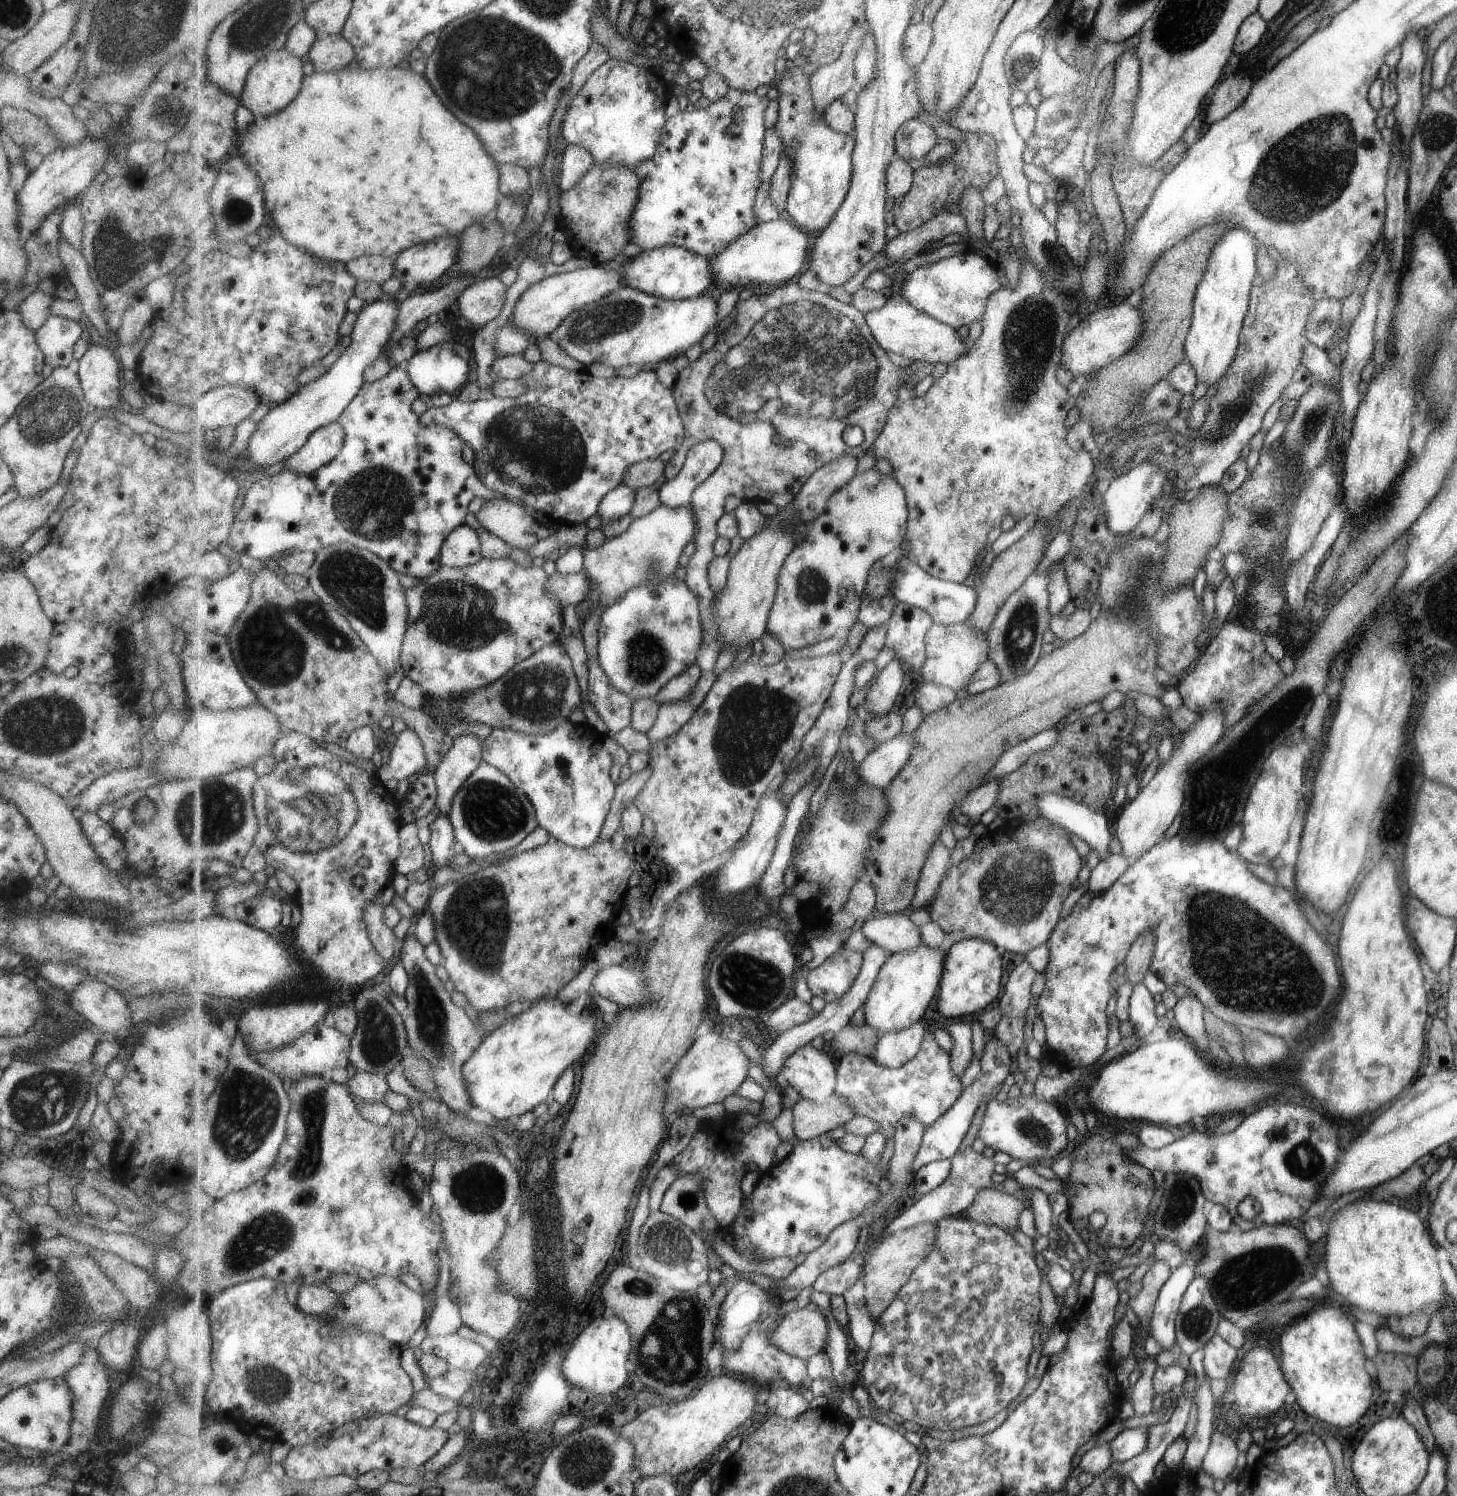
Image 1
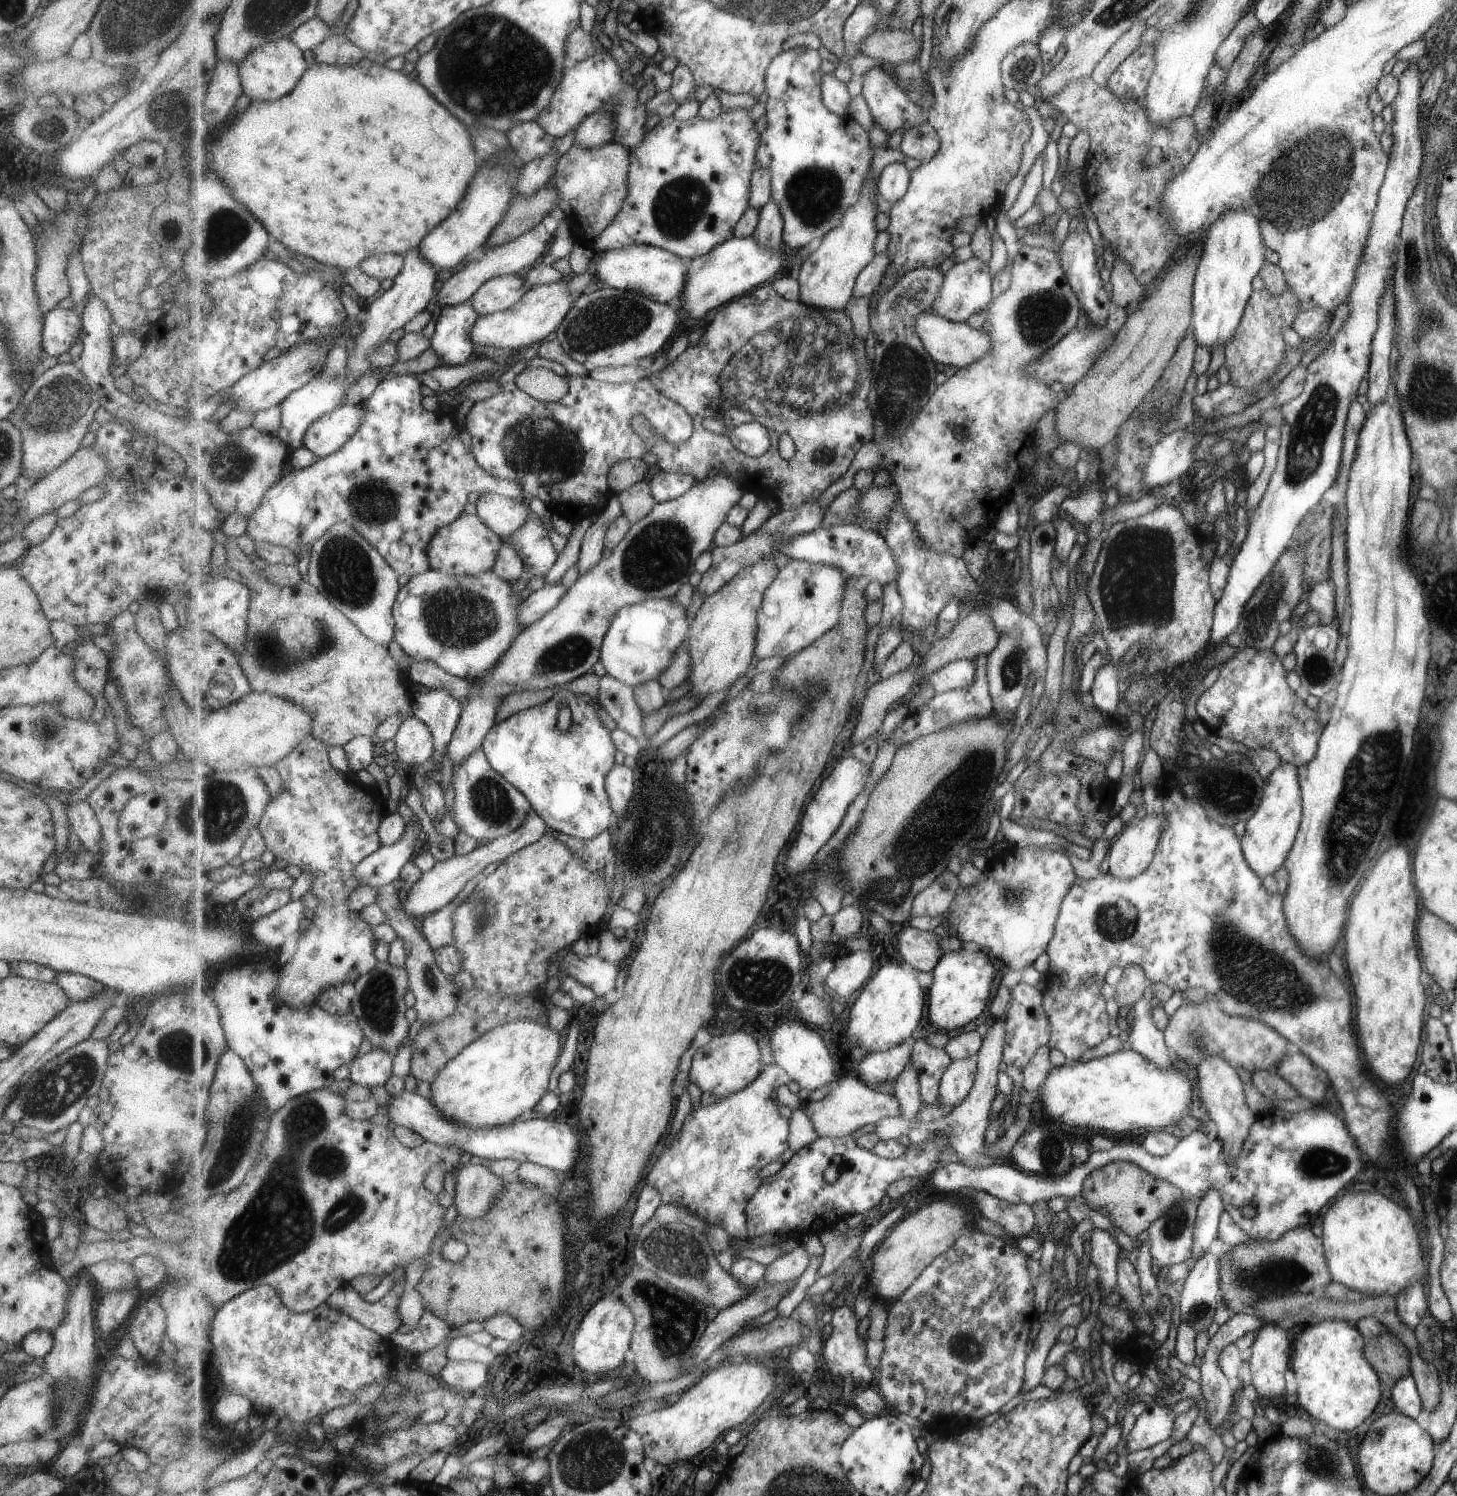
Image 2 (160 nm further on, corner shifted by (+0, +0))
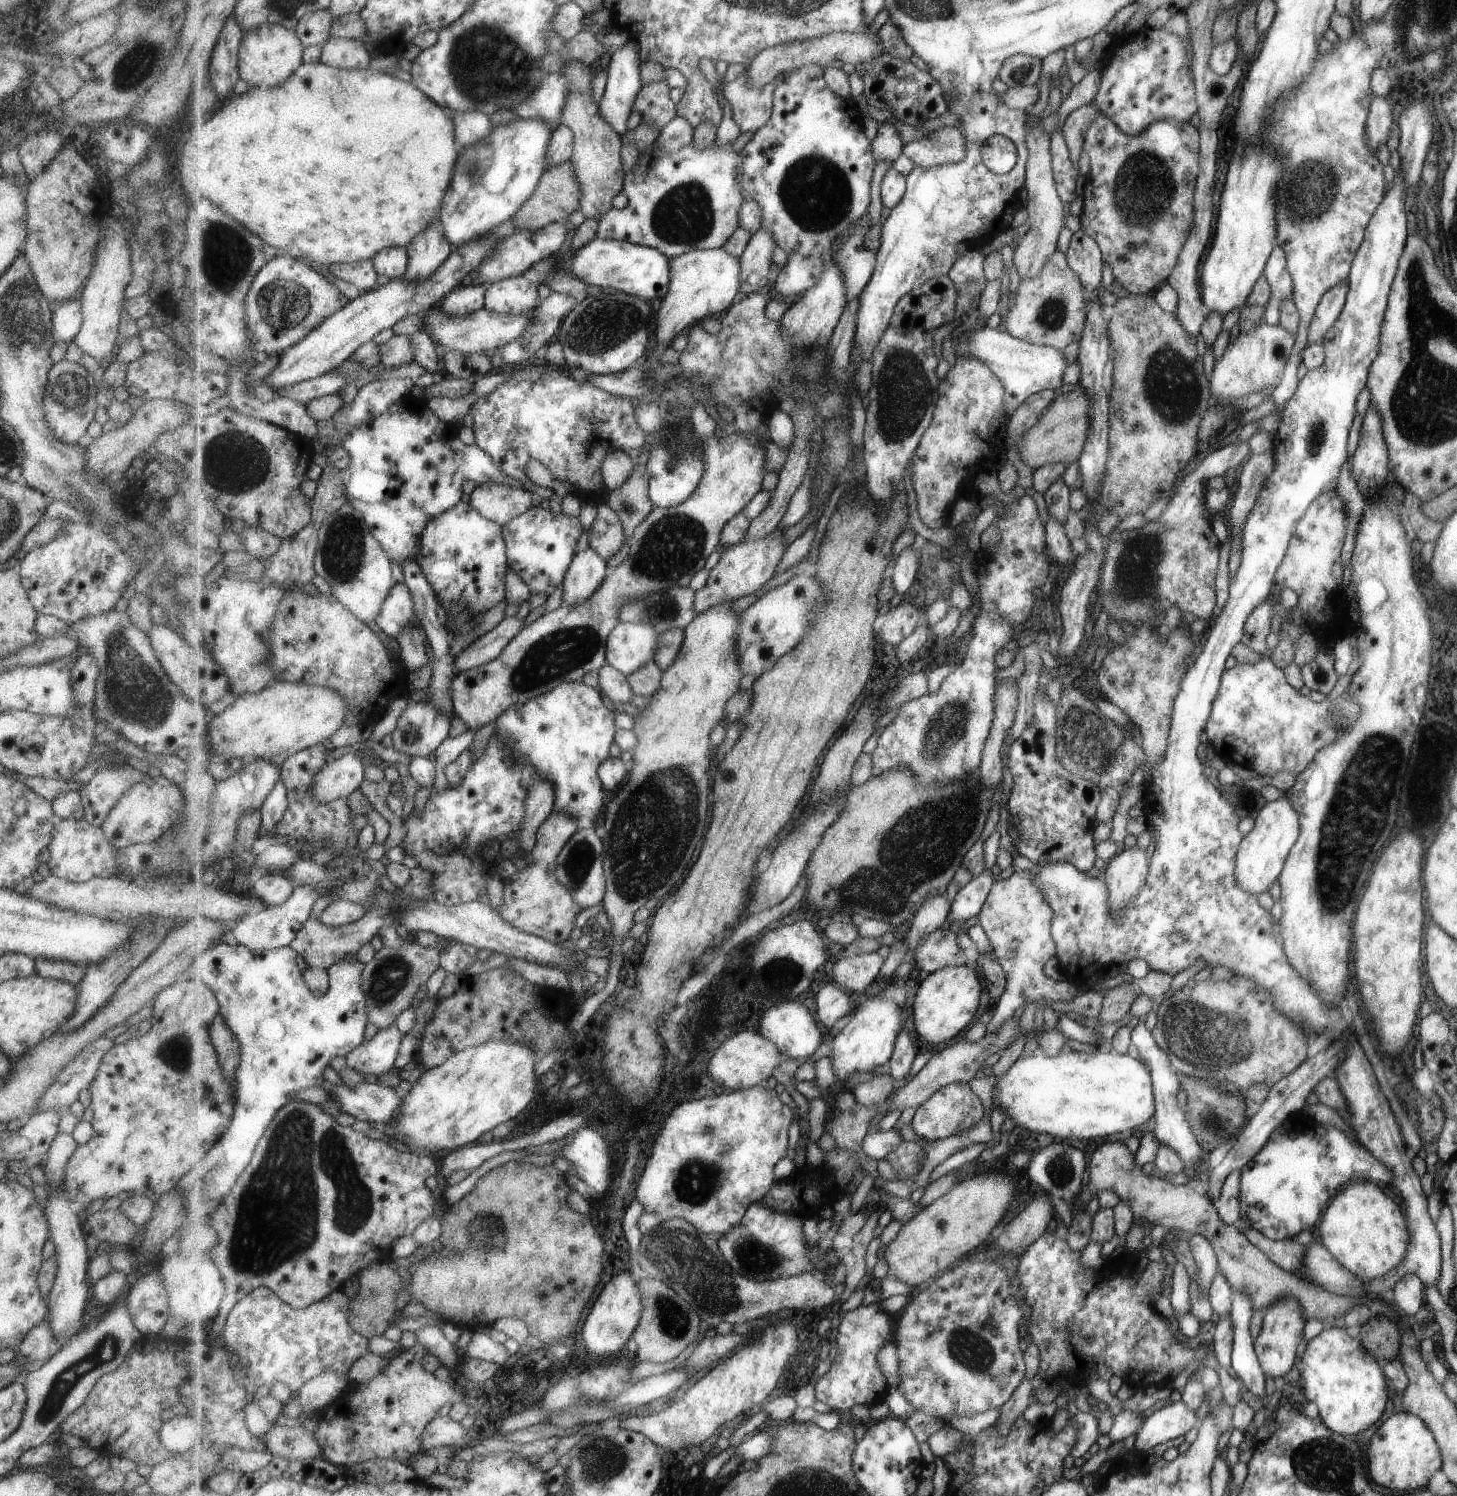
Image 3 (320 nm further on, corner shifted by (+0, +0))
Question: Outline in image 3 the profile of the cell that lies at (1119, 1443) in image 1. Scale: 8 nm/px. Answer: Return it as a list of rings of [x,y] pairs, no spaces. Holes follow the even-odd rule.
[[[1182,1401],[1163,1406],[1155,1412],[1148,1412],[1137,1430],[1134,1449],[1147,1453],[1147,1450],[1178,1436],[1190,1437],[1194,1432],[1195,1411]]]

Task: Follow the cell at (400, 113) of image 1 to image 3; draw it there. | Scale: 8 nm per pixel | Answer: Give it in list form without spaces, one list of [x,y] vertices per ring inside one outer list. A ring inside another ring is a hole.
[[[319,61],[313,64],[303,63],[281,86],[264,89],[249,87],[242,95],[232,95],[223,103],[211,107],[202,123],[189,123],[178,147],[172,179],[174,186],[183,191],[189,200],[195,197],[201,197],[201,200],[203,197],[208,198],[221,210],[225,210],[225,214],[243,222],[249,230],[261,236],[267,244],[291,252],[291,257],[317,262],[323,265],[323,268],[329,268],[335,262],[354,263],[357,260],[372,259],[377,252],[387,247],[407,247],[416,234],[425,230],[429,223],[439,217],[444,194],[448,192],[453,180],[459,153],[453,113],[429,98],[428,94],[412,82],[393,78],[390,73],[371,68],[342,69]]]

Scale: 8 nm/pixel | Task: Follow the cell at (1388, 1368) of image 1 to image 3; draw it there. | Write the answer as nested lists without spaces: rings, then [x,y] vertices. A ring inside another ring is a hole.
[[[1371,1316],[1355,1332],[1357,1340],[1367,1354],[1377,1362],[1391,1362],[1398,1358],[1400,1333],[1396,1324],[1385,1316]]]

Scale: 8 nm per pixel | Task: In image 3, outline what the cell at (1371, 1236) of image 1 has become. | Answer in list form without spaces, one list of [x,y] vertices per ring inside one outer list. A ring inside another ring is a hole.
[[[1353,1182],[1345,1190],[1341,1190],[1332,1202],[1329,1202],[1329,1206],[1325,1208],[1325,1215],[1321,1214],[1317,1232],[1319,1232],[1320,1244],[1333,1255],[1333,1258],[1336,1258],[1341,1268],[1349,1270],[1359,1280],[1367,1282],[1387,1274],[1403,1260],[1409,1244],[1409,1232],[1408,1228],[1405,1228],[1406,1221],[1403,1220],[1403,1214],[1399,1212],[1399,1208],[1373,1182]]]

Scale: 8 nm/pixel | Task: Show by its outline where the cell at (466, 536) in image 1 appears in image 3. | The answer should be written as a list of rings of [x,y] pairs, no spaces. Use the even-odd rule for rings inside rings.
[[[468,498],[461,499],[427,523],[416,561],[431,583],[443,611],[471,605],[475,615],[483,615],[506,601],[509,566],[504,527],[482,515]]]

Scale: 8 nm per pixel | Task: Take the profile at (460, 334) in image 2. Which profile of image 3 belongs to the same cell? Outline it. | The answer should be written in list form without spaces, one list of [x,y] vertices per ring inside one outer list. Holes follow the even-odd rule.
[[[473,283],[457,287],[454,292],[444,298],[441,308],[450,317],[462,317],[467,313],[473,314],[486,306],[486,292],[489,287],[489,283]]]

